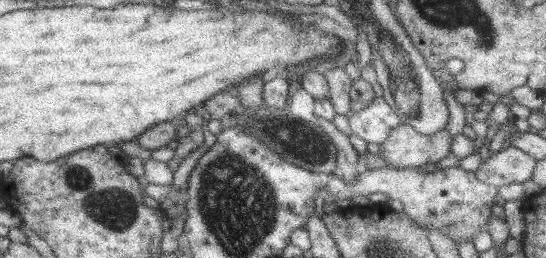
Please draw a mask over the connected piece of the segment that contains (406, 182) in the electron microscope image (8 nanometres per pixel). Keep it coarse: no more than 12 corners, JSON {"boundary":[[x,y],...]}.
{"boundary":[[378,168],[321,197],[372,193],[402,204],[426,232],[472,242],[488,232],[497,189],[472,169]]}

